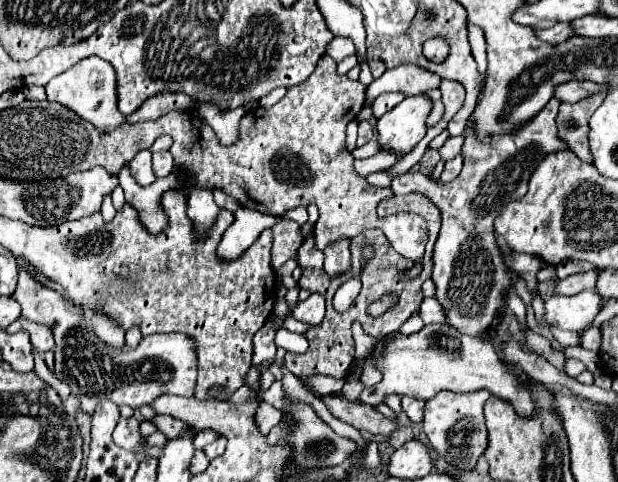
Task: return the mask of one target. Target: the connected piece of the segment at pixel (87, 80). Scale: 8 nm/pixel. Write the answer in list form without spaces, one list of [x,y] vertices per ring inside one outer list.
[[[91,56],[69,68],[67,72],[55,76],[47,84],[47,100],[59,102],[61,106],[67,106],[75,114],[79,114],[83,120],[91,122],[99,132],[109,132],[125,122],[125,116],[117,108],[117,88],[115,88],[115,70],[109,62]]]

